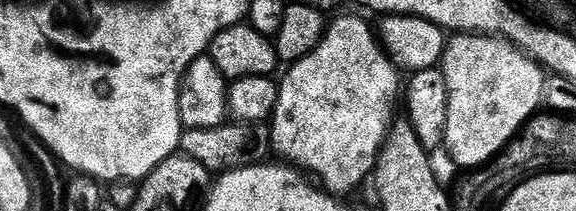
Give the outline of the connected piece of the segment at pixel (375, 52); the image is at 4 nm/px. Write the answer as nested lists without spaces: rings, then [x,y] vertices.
[[[341,17],[334,25],[332,22],[315,51],[301,61],[292,62],[288,69],[285,82],[280,82],[277,110],[271,118],[273,149],[302,170],[310,174],[318,173],[330,190],[345,195],[348,189],[363,184],[368,177],[370,180],[376,170],[387,138],[394,128],[393,112],[397,109],[397,96],[401,97],[403,93],[403,77],[401,81],[398,66],[383,48],[374,27],[372,29],[361,17]]]

